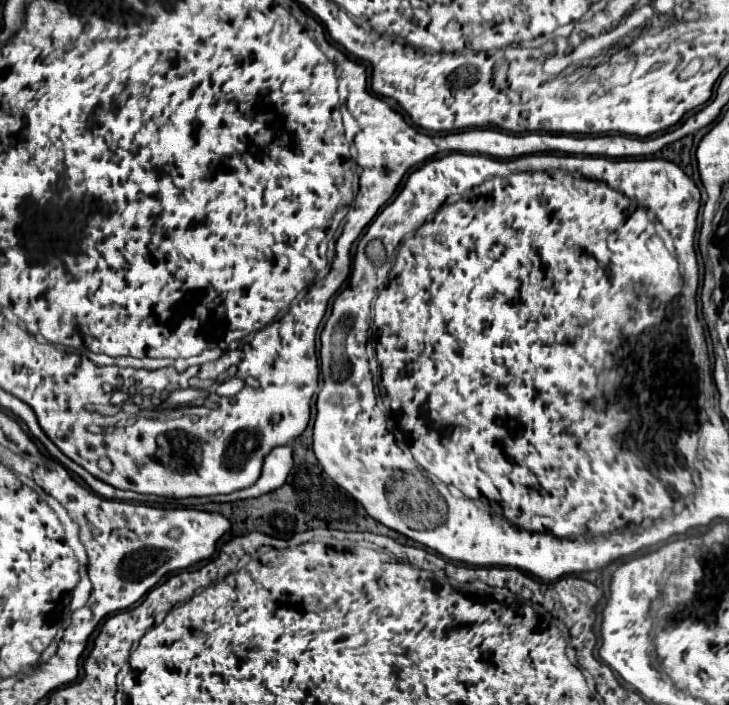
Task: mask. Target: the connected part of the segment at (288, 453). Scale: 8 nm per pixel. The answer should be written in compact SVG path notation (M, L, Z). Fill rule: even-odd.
M288 445L284 447L276 447L272 449L266 459L264 459L264 467L262 467L262 475L260 479L242 491L234 491L230 495L216 495L214 501L216 503L224 503L224 501L238 501L238 499L250 499L250 497L260 497L264 493L270 493L278 487L282 487L282 483L286 481L290 469L294 467L292 461L292 449Z

